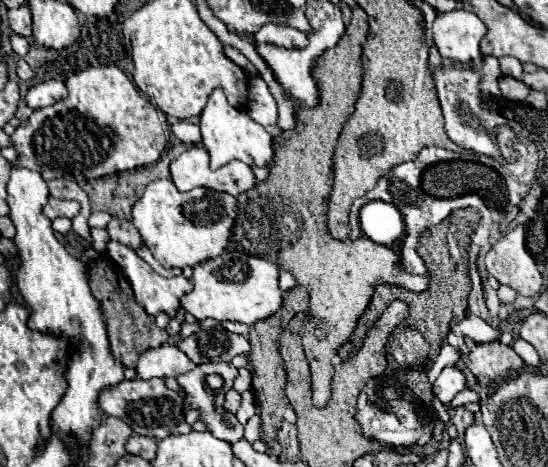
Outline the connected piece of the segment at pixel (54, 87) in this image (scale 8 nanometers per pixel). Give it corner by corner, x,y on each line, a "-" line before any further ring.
48,80
48,82
40,82
36,86
32,86
26,94
26,104
32,110
38,108
46,108
58,100
64,100
68,96
68,90
64,86
64,82
58,80

